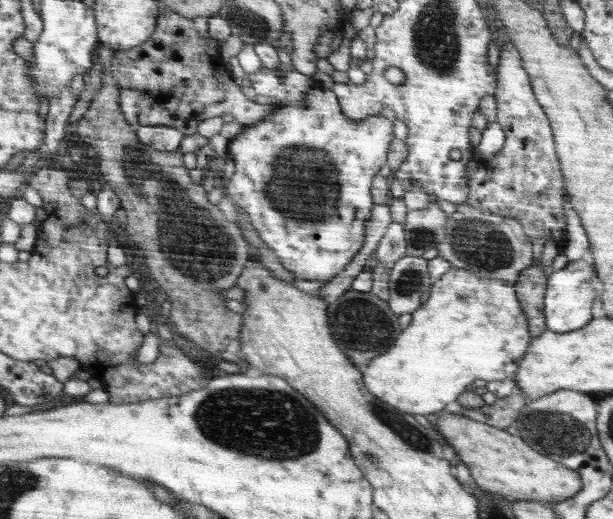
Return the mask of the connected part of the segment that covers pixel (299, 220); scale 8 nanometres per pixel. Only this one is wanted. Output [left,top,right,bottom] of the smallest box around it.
[224,85,393,282]

